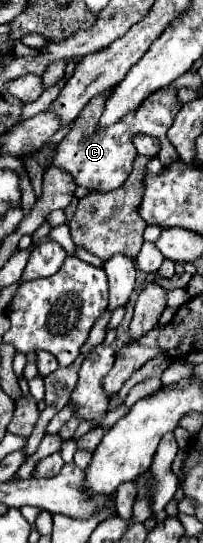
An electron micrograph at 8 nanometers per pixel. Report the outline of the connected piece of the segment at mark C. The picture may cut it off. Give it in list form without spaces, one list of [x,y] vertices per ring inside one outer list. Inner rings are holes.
[[[171,85],[171,87],[163,87],[155,93],[151,93],[149,99],[145,99],[133,113],[127,113],[123,119],[119,119],[117,123],[113,123],[109,127],[99,127],[99,117],[103,113],[103,105],[111,91],[113,91],[113,87],[101,95],[95,95],[85,105],[85,109],[73,121],[71,131],[57,145],[57,151],[53,157],[53,167],[67,171],[79,187],[85,187],[91,191],[111,191],[111,189],[119,189],[125,183],[125,179],[129,177],[129,173],[133,169],[133,159],[137,157],[137,151],[133,147],[133,137],[139,133],[153,135],[159,139],[161,149],[158,159],[164,166],[178,161],[179,158],[176,149],[165,137],[167,129],[173,125],[173,119],[181,109],[181,103],[177,99],[177,87]]]

